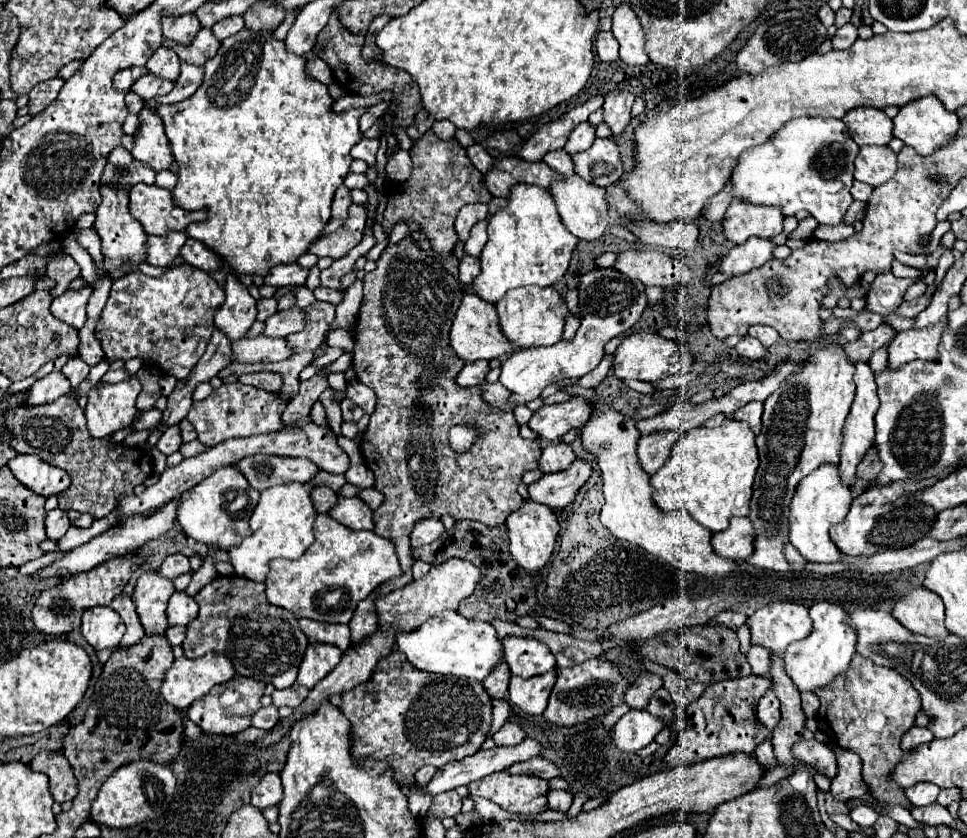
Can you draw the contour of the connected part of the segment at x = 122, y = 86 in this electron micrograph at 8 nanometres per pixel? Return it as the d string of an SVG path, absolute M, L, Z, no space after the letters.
M126 68L126 70L120 70L116 76L114 76L114 86L122 92L128 92L130 86L146 74L146 68Z

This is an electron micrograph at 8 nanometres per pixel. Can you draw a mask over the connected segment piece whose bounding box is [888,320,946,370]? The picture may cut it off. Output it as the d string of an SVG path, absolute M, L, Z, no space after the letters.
M946 320L924 328L924 330L906 330L898 332L888 346L888 368L898 370L912 360L934 360L938 356L938 342Z

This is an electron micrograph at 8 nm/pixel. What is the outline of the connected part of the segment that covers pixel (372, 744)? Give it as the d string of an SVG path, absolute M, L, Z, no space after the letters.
M392 650L388 656L384 656L376 664L376 670L366 684L344 692L340 710L352 722L352 756L356 760L388 760L400 786L412 784L414 772L426 764L442 768L452 760L462 760L464 756L472 756L474 752L478 752L482 742L486 740L486 732L492 720L492 702L480 682L422 672L414 668L406 660L406 654L402 654L400 650Z

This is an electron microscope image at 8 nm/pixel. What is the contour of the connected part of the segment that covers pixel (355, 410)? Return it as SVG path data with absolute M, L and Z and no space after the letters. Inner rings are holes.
M344 398L342 402L340 402L340 408L342 408L342 418L346 420L346 422L358 422L360 418L362 418L362 410L360 410L360 406L356 406L352 400L348 400L348 398Z

